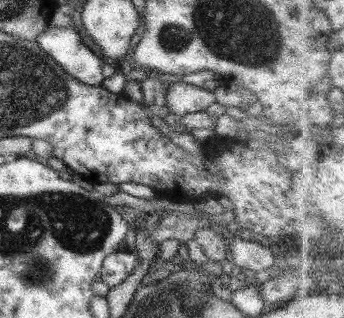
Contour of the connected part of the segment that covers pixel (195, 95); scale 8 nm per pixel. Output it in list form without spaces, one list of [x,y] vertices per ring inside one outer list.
[[[177,81],[167,85],[164,101],[169,113],[180,118],[183,114],[204,111],[215,102],[215,95],[200,87]]]

